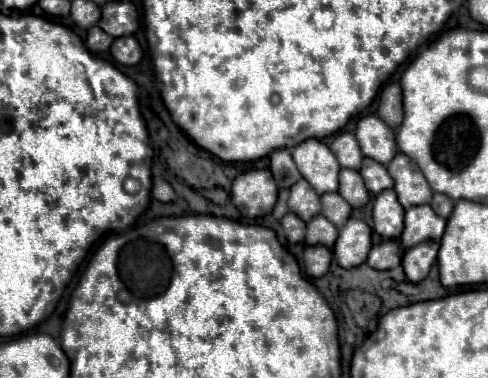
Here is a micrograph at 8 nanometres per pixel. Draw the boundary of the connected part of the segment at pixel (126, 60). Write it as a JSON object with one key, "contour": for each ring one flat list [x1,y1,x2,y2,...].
{"contour":[[121,36,115,38,115,42,111,44,111,56,125,66,133,66,141,60,141,48,139,42,133,36]]}

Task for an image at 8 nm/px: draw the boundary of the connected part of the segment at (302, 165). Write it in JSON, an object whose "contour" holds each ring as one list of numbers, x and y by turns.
{"contour":[[315,138,305,140,291,148,291,156,301,176,315,188,315,192,319,194,337,192,341,166,327,144]]}

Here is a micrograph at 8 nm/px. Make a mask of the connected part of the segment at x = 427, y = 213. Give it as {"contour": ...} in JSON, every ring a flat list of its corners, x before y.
{"contour":[[421,204,419,208,407,210,401,244,405,248,411,248,415,244,421,244,423,240,439,242,443,232,445,232,445,218,437,216,429,204]]}

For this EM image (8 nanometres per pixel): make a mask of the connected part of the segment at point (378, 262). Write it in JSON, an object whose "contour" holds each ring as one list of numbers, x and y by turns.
{"contour":[[385,240,369,252,367,264,375,270,389,270,401,264,401,256,403,256,401,244,395,240]]}

